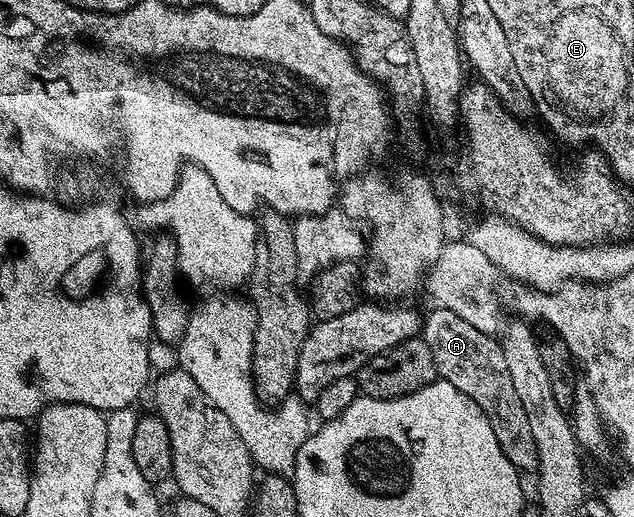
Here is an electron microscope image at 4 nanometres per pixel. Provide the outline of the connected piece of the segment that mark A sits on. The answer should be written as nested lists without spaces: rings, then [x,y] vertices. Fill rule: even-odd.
[[[433,307],[430,310],[429,314],[427,312],[424,314],[420,336],[427,343],[427,347],[431,347],[431,359],[435,359],[438,378],[459,387],[459,391],[463,391],[463,395],[467,395],[472,401],[479,403],[479,407],[487,414],[494,429],[504,431],[508,425],[513,425],[516,421],[518,424],[517,396],[511,387],[511,375],[507,375],[507,359],[503,359],[503,351],[498,338],[471,327],[471,323],[459,319],[455,315],[455,311],[447,311],[440,307]]]

